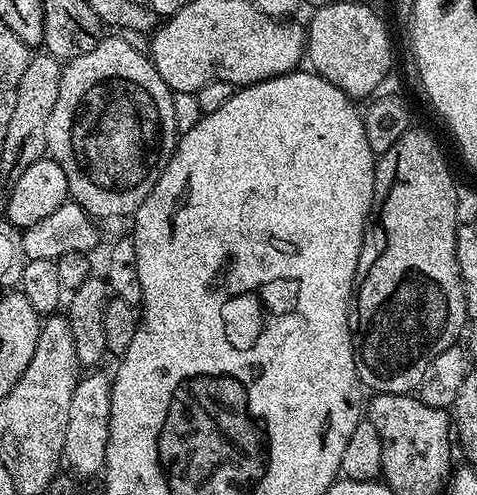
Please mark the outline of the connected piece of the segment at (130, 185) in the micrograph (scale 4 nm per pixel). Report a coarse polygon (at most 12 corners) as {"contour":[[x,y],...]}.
{"contour":[[145,52],[62,65],[46,147],[95,219],[129,218],[180,136]]}

